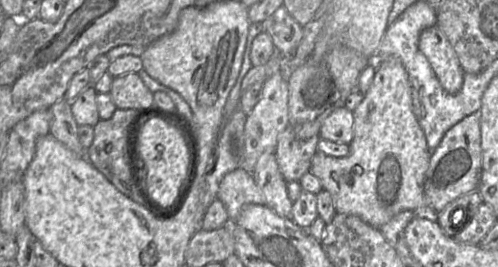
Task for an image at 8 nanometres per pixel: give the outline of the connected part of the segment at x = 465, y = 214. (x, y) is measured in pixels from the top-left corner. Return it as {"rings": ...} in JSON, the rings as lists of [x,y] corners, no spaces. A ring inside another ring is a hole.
{"rings":[[[477,190],[462,195],[439,213],[437,222],[446,235],[454,237],[470,222],[482,202]]]}

